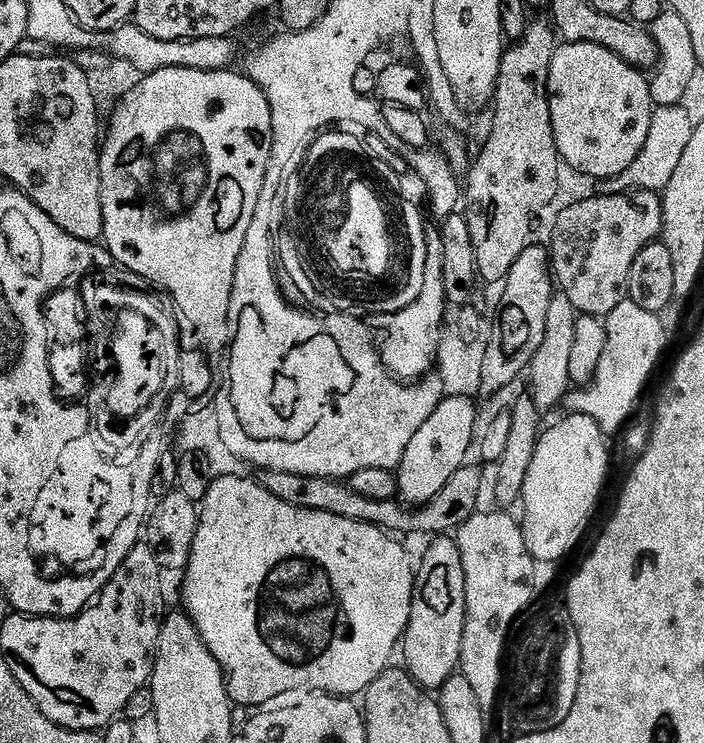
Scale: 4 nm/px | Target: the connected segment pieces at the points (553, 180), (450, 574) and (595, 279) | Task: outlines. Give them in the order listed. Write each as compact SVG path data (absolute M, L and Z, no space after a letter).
M536 22L529 23L526 34L522 39L515 41L505 51L502 58L502 66L498 74L498 86L496 87L496 99L494 101L494 109L496 113L492 116L492 133L488 136L488 141L484 144L484 149L471 161L471 168L466 175L466 215L468 218L468 225L470 226L470 238L474 238L474 254L476 255L476 265L480 271L481 277L484 278L507 278L510 270L514 266L514 262L518 262L518 254L522 254L522 250L528 247L532 236L532 219L551 202L556 196L556 191L560 188L560 168L562 169L562 161L560 158L560 151L554 142L554 126L550 118L550 98L548 97L548 79L550 78L550 62L554 58L556 49L558 47L558 36L554 31L551 23L536 24Z
M436 538L428 548L424 561L418 564L418 595L412 602L412 617L402 641L403 667L409 676L425 690L439 690L447 680L457 675L462 654L462 634L466 626L466 570L455 539Z
M623 192L613 196L602 196L592 194L589 200L580 200L577 204L572 204L569 208L564 208L556 216L556 229L552 232L552 244L550 243L550 267L554 277L555 287L570 300L571 305L576 308L581 316L598 316L607 318L614 309L625 300L628 295L628 279L630 270L634 267L634 258L646 250L646 246L657 243L661 239L664 230L664 201L655 192Z

